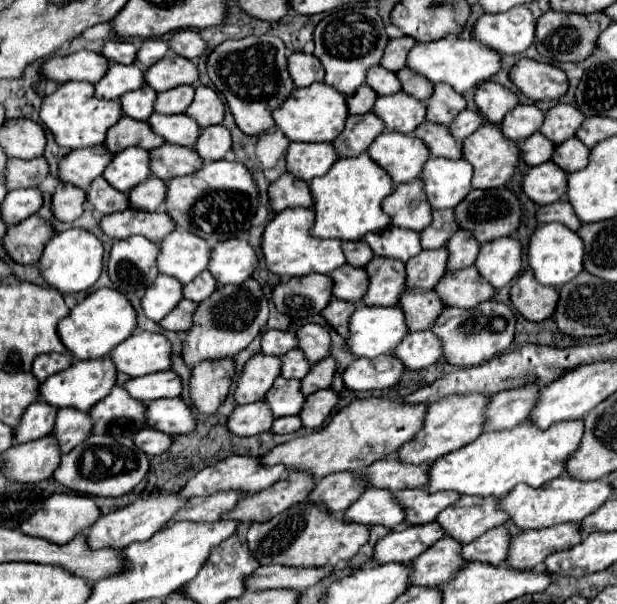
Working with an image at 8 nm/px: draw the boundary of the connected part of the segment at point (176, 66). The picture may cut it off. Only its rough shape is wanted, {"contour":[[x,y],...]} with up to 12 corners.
{"contour":[[167,56],[145,72],[145,84],[165,92],[199,82],[197,64]]}

